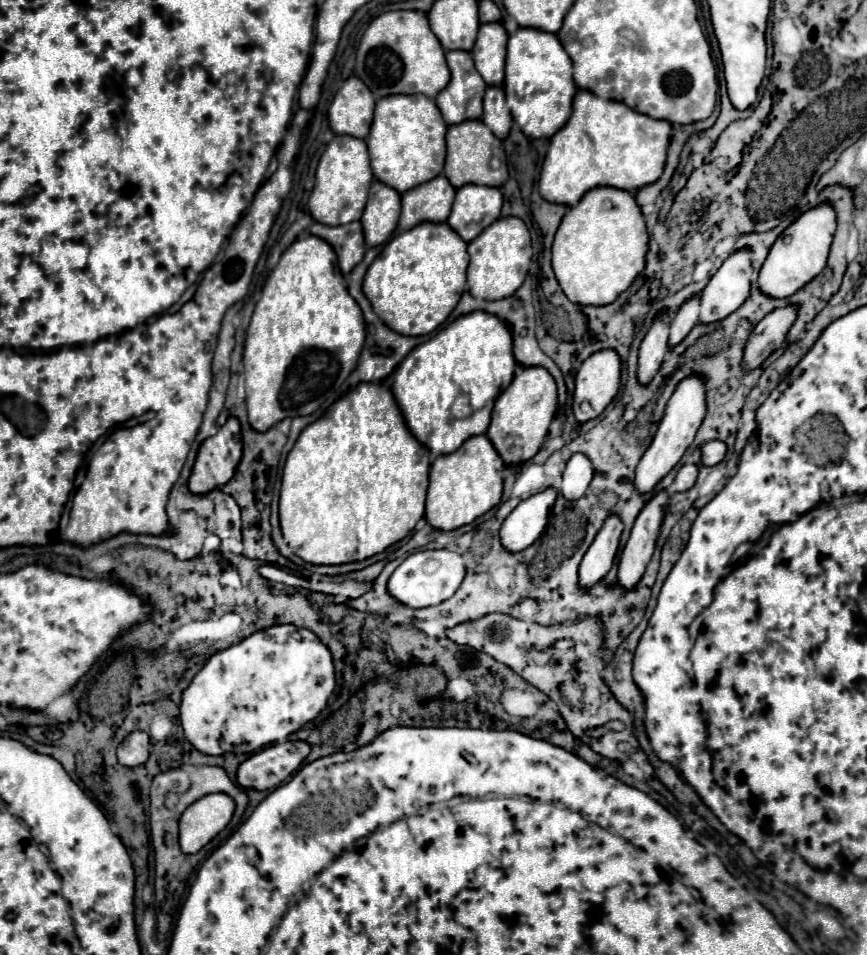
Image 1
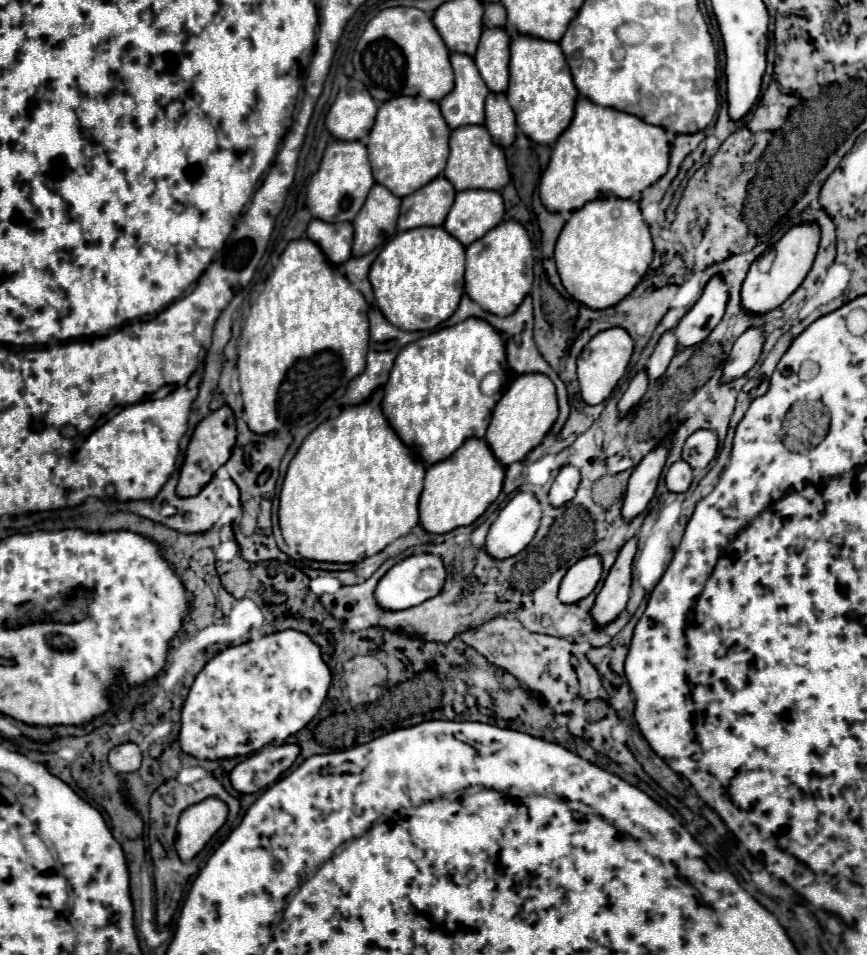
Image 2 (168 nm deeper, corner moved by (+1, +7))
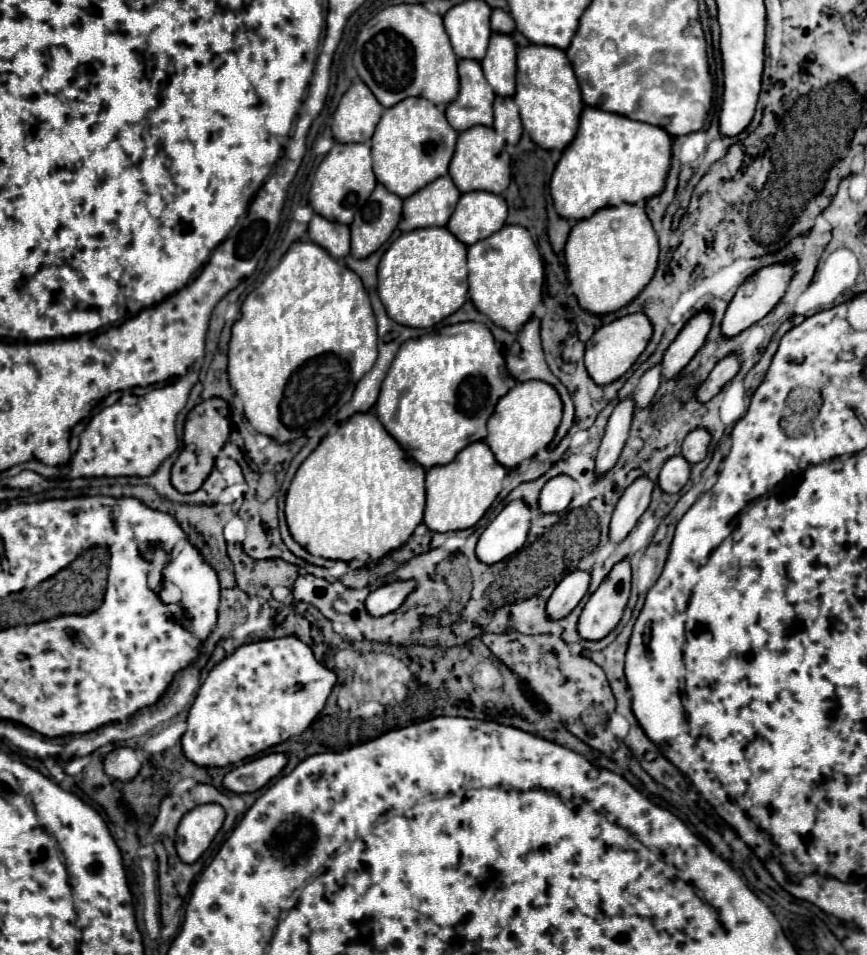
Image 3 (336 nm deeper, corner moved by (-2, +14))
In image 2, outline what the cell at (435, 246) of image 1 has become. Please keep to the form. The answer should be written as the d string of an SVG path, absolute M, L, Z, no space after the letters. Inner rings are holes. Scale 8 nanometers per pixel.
M418 227L396 233L370 269L376 305L384 317L404 331L430 331L444 323L464 293L464 245L444 227Z

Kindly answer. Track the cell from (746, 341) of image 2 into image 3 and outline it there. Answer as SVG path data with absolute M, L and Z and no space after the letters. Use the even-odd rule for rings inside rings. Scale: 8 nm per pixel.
M731 352L727 358L719 360L717 366L713 368L713 372L709 374L709 378L699 386L697 400L699 402L711 400L727 382L731 382L737 376L739 370L741 370L741 360L739 360L737 352Z

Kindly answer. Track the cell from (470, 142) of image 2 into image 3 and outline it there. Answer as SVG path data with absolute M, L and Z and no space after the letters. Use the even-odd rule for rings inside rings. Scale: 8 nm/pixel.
M473 126L459 134L453 160L449 164L449 176L461 192L485 190L501 194L511 182L511 158L505 152L505 142L489 126Z

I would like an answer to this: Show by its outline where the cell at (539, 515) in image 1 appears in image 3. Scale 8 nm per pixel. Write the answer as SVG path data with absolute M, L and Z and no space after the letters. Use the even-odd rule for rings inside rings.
M511 500L481 534L475 550L477 558L485 564L495 564L511 556L527 542L529 528L531 508L523 500Z

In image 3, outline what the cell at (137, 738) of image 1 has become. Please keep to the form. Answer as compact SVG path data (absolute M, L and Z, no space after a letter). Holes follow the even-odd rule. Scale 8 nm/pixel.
M115 748L105 756L105 772L117 780L131 780L137 776L141 760L135 748Z

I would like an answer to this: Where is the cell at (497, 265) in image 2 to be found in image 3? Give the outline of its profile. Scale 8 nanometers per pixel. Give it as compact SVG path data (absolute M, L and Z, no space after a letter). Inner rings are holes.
M505 224L501 230L475 242L467 250L471 302L497 326L517 332L541 302L543 288L543 262L527 228L519 224Z

